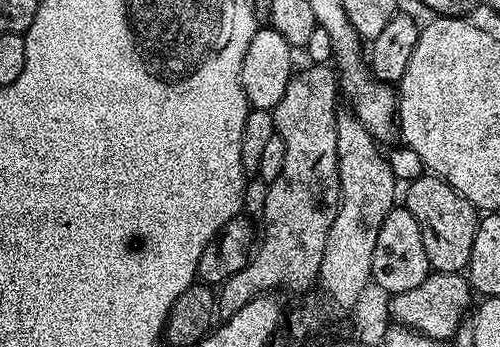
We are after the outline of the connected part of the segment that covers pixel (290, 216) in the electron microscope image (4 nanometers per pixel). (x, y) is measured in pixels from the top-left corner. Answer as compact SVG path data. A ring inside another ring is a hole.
M309 64L306 67L306 70L298 69L289 79L283 100L279 100L277 107L271 111L273 129L285 141L287 160L283 160L283 172L279 172L277 179L268 183L266 189L269 191L265 194L265 239L262 242L260 239L255 253L238 274L220 283L217 309L222 319L239 312L243 304L258 294L281 292L277 290L305 290L316 283L323 260L323 248L327 244L327 232L331 232L331 224L335 224L335 216L341 207L339 164L335 152L339 75L329 64Z

